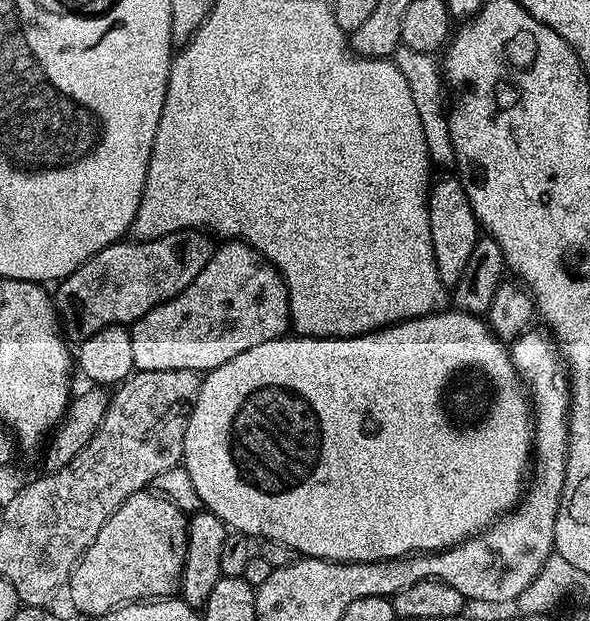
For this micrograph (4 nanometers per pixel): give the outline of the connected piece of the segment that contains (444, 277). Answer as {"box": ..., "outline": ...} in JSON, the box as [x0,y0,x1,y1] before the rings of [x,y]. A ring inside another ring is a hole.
{"box":[428,175,482,287],"outline":[[[444,175],[440,182],[437,180],[431,186],[428,194],[428,214],[430,215],[430,239],[434,259],[438,267],[438,279],[446,287],[454,287],[458,279],[462,279],[462,271],[470,260],[476,242],[481,236],[482,229],[468,202],[464,186],[452,175]]]}

